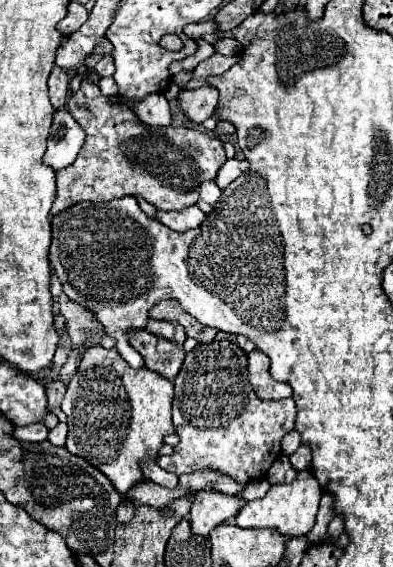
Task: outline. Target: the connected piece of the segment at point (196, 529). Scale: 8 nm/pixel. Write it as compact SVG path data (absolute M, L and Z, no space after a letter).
M198 492L190 510L192 534L208 538L210 530L234 518L242 504L244 502L238 496L224 496L220 492Z

